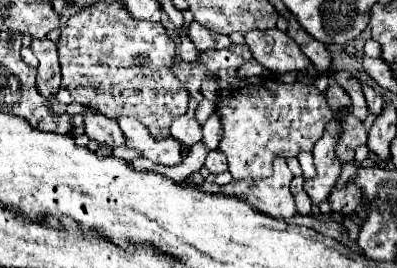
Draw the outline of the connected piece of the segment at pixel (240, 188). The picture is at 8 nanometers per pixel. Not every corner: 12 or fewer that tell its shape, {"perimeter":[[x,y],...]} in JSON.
{"perimeter":[[284,157],[260,181],[230,181],[226,195],[240,195],[260,213],[290,219],[292,171]]}

